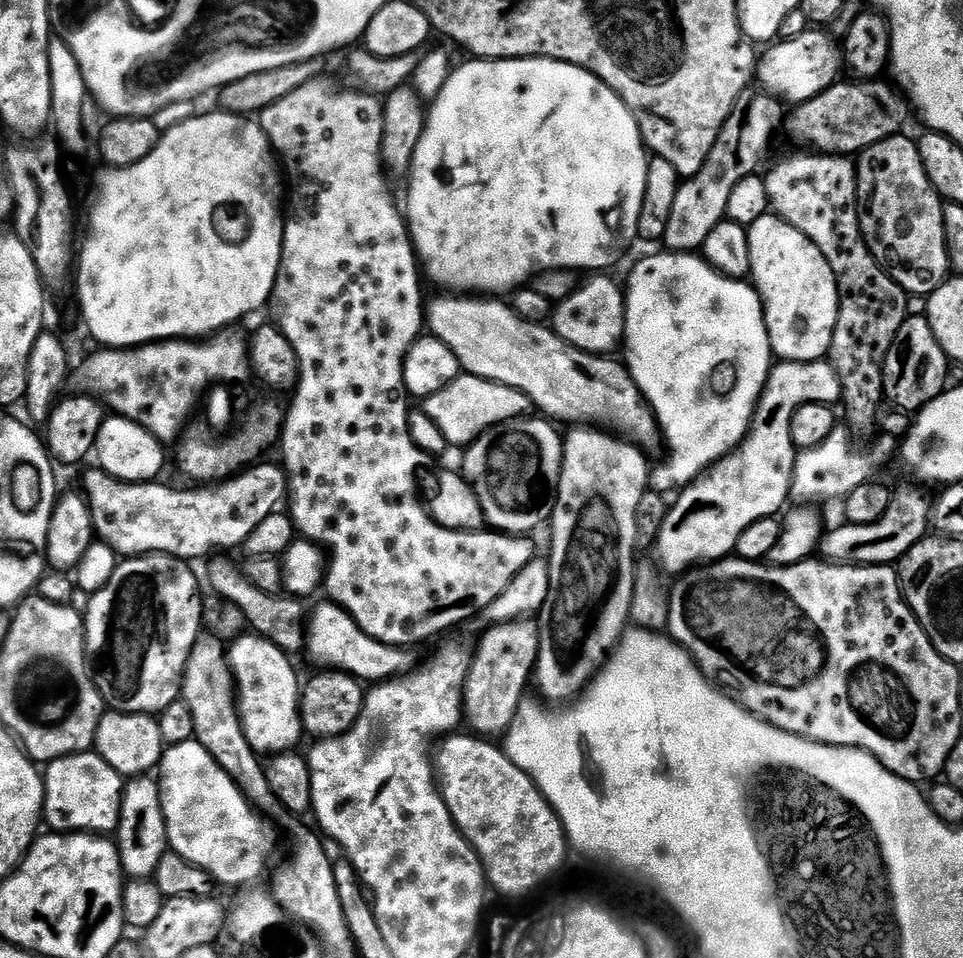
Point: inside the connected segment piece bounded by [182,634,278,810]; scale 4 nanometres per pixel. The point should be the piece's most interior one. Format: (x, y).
(209, 688)

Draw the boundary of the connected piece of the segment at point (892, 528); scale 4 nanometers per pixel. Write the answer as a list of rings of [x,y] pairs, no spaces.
[[[920,492],[895,493],[886,514],[876,523],[842,524],[821,537],[819,553],[829,563],[890,566],[908,555],[910,549],[925,539],[930,530],[932,504]]]

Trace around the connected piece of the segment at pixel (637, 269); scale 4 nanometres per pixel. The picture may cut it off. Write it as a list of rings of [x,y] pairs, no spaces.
[[[669,250],[661,251],[654,253],[653,256],[646,257],[645,260],[638,261],[633,266],[632,273],[628,276],[624,302],[626,306],[626,326],[624,327],[622,348],[623,351],[628,351],[626,367],[632,376],[632,381],[640,387],[640,393],[643,394],[648,407],[651,408],[659,431],[662,433],[662,436],[664,432],[664,440],[668,443],[668,461],[665,464],[658,465],[657,468],[655,465],[651,469],[651,487],[655,491],[657,488],[660,492],[676,494],[687,488],[693,481],[699,480],[713,465],[719,463],[725,456],[730,456],[748,439],[753,416],[756,413],[760,397],[764,393],[764,388],[768,384],[768,377],[774,367],[774,353],[770,342],[770,334],[768,333],[768,317],[764,302],[760,298],[760,293],[756,291],[755,287],[747,279],[724,275],[724,273],[713,268],[700,254]]]

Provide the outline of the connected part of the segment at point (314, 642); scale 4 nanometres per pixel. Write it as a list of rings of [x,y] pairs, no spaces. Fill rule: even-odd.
[[[331,602],[318,605],[316,613],[313,616],[311,613],[306,646],[310,652],[318,652],[328,663],[325,665],[355,676],[361,682],[383,682],[400,678],[412,668],[412,656],[408,653],[411,651],[370,638],[370,634],[360,629],[358,622],[354,622],[354,618],[345,608],[339,608]]]

